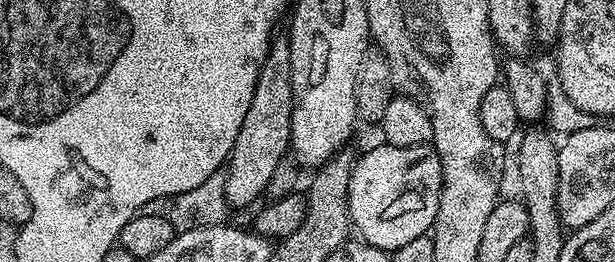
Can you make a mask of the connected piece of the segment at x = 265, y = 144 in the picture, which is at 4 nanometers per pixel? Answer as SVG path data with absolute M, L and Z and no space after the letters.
M273 38L268 45L268 52L262 61L262 69L258 73L258 81L254 85L254 97L250 97L250 109L246 109L246 117L242 121L242 129L238 129L238 137L228 156L226 174L224 175L224 192L233 208L248 207L256 198L263 196L274 174L280 159L289 154L292 141L292 74L290 73L290 45L287 38Z

